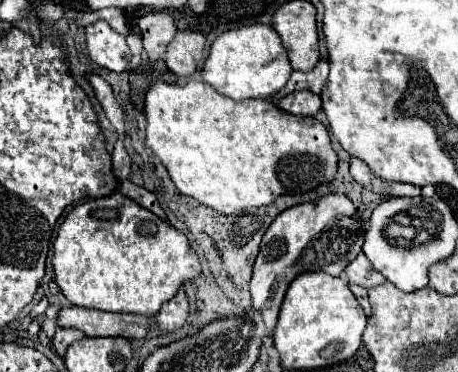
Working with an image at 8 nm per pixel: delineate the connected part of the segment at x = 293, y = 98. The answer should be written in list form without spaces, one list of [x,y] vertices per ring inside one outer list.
[[[301,90],[295,94],[287,94],[277,102],[277,106],[289,114],[313,118],[321,110],[321,98],[317,94],[311,94],[309,90]]]

